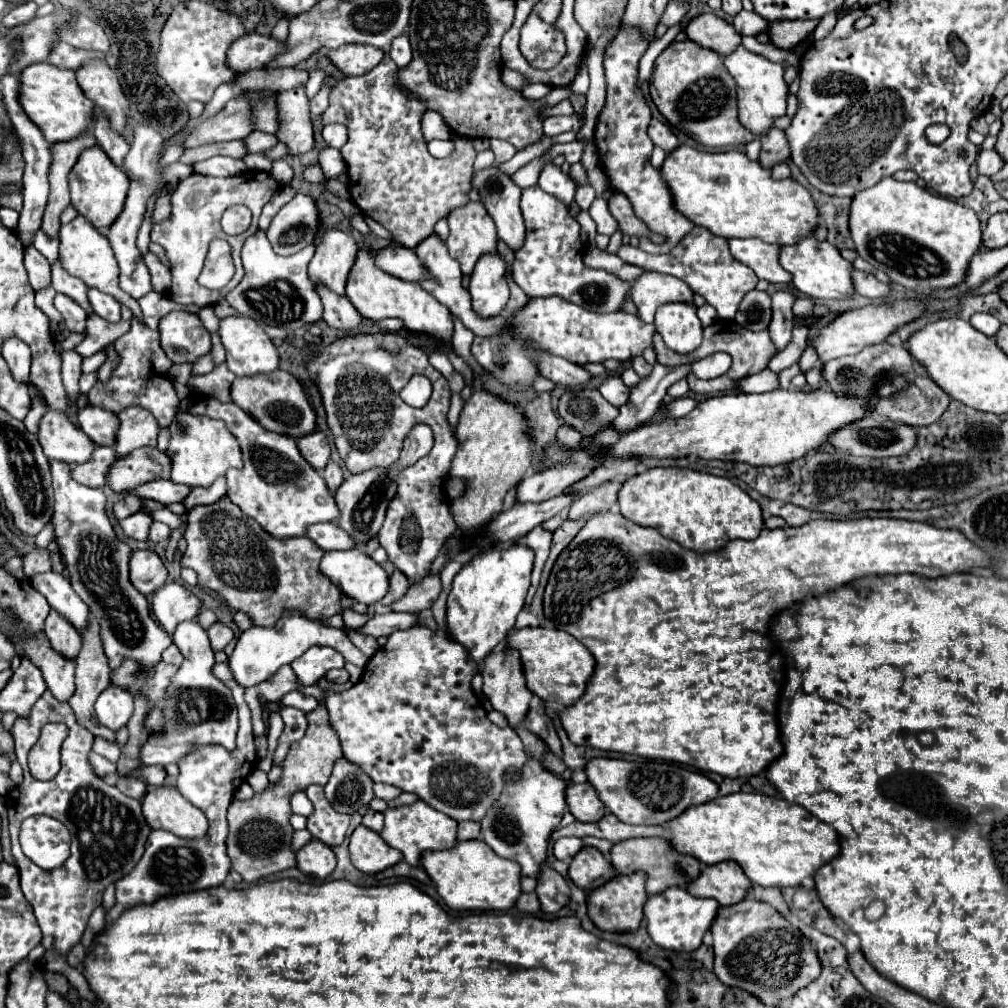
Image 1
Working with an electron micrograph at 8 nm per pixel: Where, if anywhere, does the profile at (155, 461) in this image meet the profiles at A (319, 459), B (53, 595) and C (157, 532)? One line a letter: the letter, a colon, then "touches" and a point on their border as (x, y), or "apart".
A: apart
B: apart
C: apart

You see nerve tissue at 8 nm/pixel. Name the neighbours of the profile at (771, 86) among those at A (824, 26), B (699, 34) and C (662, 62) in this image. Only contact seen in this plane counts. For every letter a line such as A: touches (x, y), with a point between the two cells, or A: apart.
A: apart
B: touches (732, 51)
C: touches (737, 99)

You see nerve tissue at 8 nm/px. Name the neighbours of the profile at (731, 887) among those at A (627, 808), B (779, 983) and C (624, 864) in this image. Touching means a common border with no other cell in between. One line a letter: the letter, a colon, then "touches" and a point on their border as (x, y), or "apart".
A: apart
B: touches (733, 904)
C: touches (697, 878)

